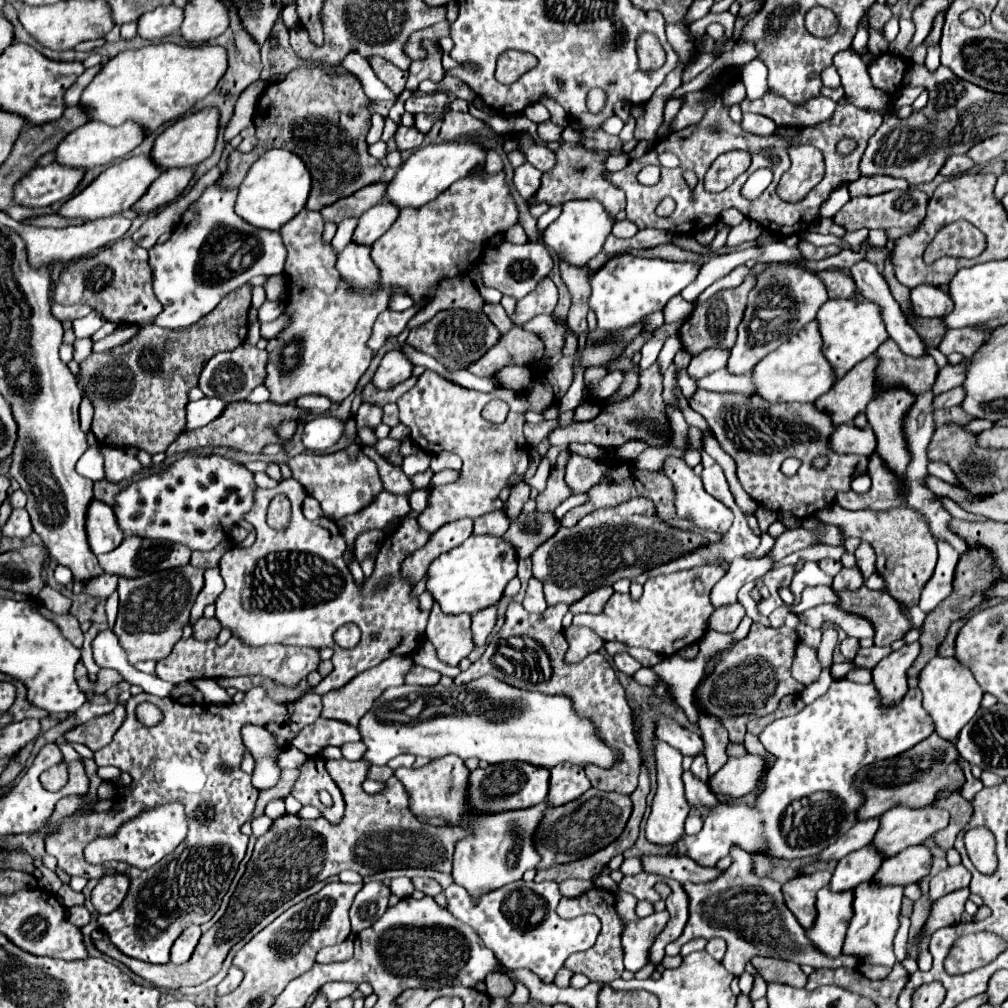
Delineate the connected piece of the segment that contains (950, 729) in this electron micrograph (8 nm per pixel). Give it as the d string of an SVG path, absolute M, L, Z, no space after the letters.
M942 656L930 660L928 666L920 672L920 690L924 694L924 708L936 724L936 732L952 742L958 738L962 726L966 726L972 720L984 696L984 690L980 688L980 684L976 684L972 670L968 666L960 664L956 658Z

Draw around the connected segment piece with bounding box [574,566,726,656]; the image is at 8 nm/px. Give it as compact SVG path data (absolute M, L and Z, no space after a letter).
M700 566L688 572L650 578L638 600L632 600L630 594L614 592L600 614L578 614L574 616L574 624L592 628L602 640L618 640L626 646L642 646L660 656L672 656L706 634L714 612L710 592L724 572L720 566Z

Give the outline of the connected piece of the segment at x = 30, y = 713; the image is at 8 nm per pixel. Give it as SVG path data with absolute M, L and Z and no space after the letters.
M16 682L16 688L18 688L16 704L8 710L8 712L12 714L12 722L20 722L20 720L26 720L26 718L36 718L36 720L44 718L46 712L40 710L40 708L36 708L36 706L32 706L32 704L26 700L26 688L24 688L24 684L18 684L18 682Z

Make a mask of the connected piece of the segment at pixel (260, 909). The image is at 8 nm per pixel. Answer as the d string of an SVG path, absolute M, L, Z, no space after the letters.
M328 760L326 770L332 774L334 782L344 794L346 800L346 818L342 818L340 824L330 824L324 818L316 820L304 820L304 818L278 818L272 822L270 830L258 838L254 846L254 854L248 862L248 868L238 882L230 906L226 914L208 930L202 934L198 948L194 950L192 958L180 966L168 962L168 964L148 964L142 960L132 960L130 956L124 956L122 952L116 952L112 948L112 942L98 940L94 942L96 948L128 966L134 974L148 980L152 986L160 988L184 988L184 986L196 986L212 978L226 960L230 948L240 942L262 918L266 918L270 912L280 908L284 902L294 898L298 892L310 888L314 882L326 880L330 876L340 874L342 870L354 870L360 876L370 876L380 870L390 868L430 868L438 872L452 872L452 854L454 846L460 838L470 836L470 830L464 830L460 826L432 826L428 822L420 822L408 808L408 792L404 792L404 786L398 782L396 776L392 776L386 782L386 790L382 794L370 796L362 790L362 783L366 780L371 763L366 760L358 762L340 760Z

